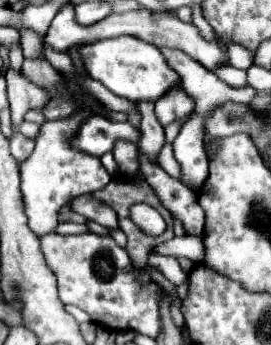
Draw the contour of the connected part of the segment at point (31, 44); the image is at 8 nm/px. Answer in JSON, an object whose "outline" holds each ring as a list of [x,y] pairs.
{"outline":[[[31,30],[21,32],[21,48],[25,58],[41,58],[43,56],[43,42],[41,36],[33,34]]]}

